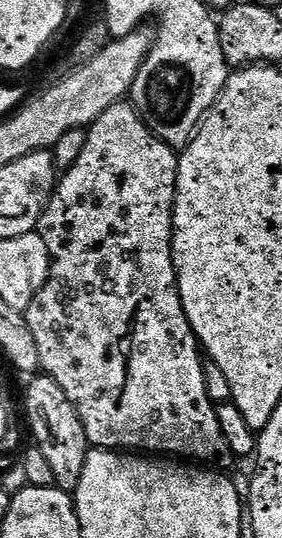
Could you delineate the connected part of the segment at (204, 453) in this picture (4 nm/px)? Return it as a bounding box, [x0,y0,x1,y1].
[27,102,233,466]

